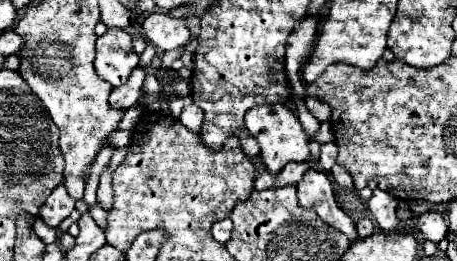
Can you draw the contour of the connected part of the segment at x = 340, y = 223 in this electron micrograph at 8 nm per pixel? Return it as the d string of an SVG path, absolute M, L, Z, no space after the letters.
M309 170L303 180L297 184L297 194L299 194L299 204L307 210L317 212L323 222L327 222L329 226L341 230L343 234L347 234L349 242L357 240L355 236L355 224L353 220L337 206L335 202L335 194L333 194L333 184L327 178L325 172L317 172L317 170Z

